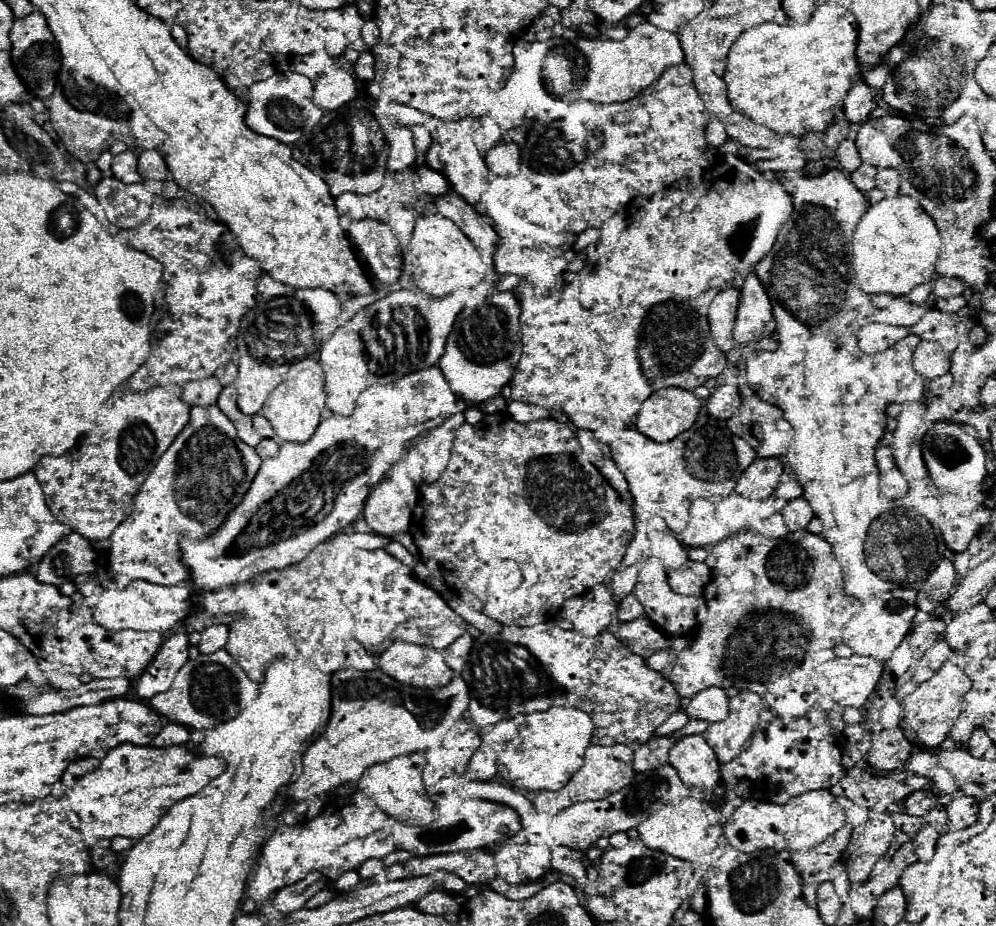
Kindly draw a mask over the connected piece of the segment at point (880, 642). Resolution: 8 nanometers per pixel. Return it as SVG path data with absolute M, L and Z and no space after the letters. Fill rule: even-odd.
M903 587L903 589L895 589L891 593L883 593L867 603L863 603L861 611L841 631L843 645L847 645L855 655L871 655L879 661L887 661L891 657L891 653L895 651L895 647L903 641L905 633L911 629L913 617L917 613L915 599L917 599L917 591Z

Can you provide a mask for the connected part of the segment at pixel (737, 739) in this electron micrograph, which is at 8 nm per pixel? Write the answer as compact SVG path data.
M740 691L729 701L727 719L709 723L705 737L719 763L735 759L749 747L761 711L763 705L759 695L753 695L751 691Z

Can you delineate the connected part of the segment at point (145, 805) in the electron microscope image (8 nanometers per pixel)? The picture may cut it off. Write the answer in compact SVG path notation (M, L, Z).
M121 743L105 753L101 763L83 777L77 777L61 795L65 805L81 817L83 831L99 837L143 837L165 811L179 799L199 791L223 771L217 757L197 755L185 747L141 747Z

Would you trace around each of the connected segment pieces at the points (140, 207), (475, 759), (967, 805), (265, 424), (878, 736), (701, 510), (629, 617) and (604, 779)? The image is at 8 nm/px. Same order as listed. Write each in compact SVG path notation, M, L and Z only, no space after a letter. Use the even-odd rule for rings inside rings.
M101 177L95 185L95 197L105 217L117 229L135 229L149 217L153 195L143 183L123 183L117 177Z
M483 743L483 745L473 753L473 757L471 757L469 765L467 765L467 773L469 773L471 777L487 779L487 777L491 777L495 771L497 771L495 751L493 751L489 745Z
M955 793L951 803L945 807L947 813L947 827L949 829L963 829L975 823L977 817L977 799L967 797L963 793Z
M261 411L257 413L257 415L249 415L251 417L252 425L255 427L255 431L257 431L257 435L259 435L259 441L264 437L267 439L273 439L279 447L281 447L281 443L287 443L287 441L283 441L283 439L279 439L277 435L275 435L275 431L273 431L273 427L271 427L271 423L261 415Z
M887 729L879 731L871 739L871 749L867 753L869 765L893 765L901 769L909 755L909 741L901 729Z
M695 499L689 507L689 523L681 535L685 547L715 545L727 535L727 527L713 517L713 507L707 499Z
M627 595L625 599L619 601L617 619L619 619L621 623L625 623L625 621L633 621L633 619L639 619L639 617L643 617L643 615L645 615L645 611L643 611L643 607L639 605L639 601L637 601L633 595Z
M613 743L613 745L589 745L585 751L585 765L571 775L565 787L559 791L541 791L535 797L535 807L539 813L559 813L573 805L575 801L591 801L591 799L603 799L609 793L619 791L625 787L633 777L633 747L623 745L623 743Z

